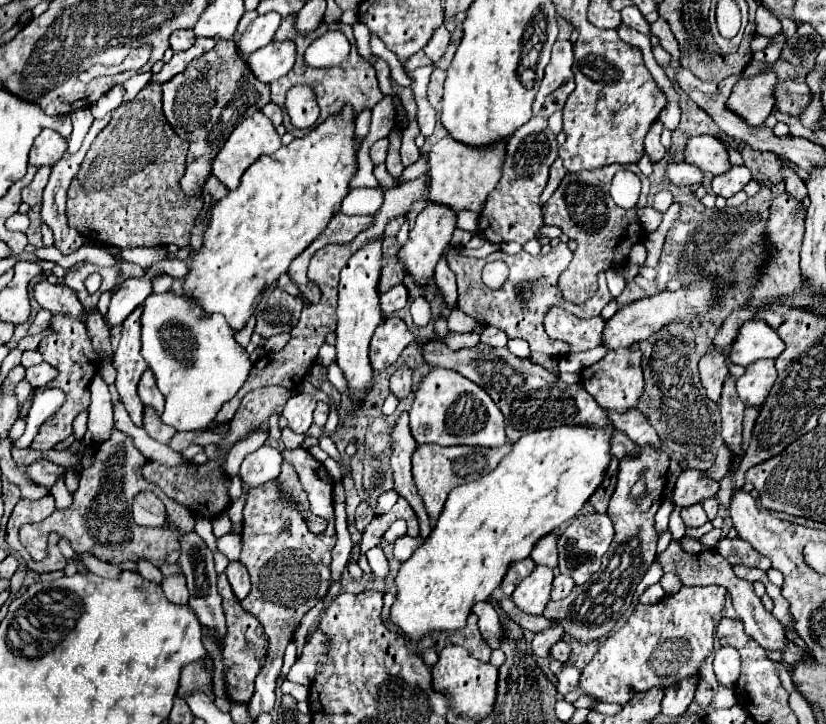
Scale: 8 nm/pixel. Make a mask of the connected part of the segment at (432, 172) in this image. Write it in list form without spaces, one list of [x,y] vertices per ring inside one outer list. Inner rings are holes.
[[[445,136],[429,150],[429,176],[431,176],[431,188],[429,188],[429,200],[445,204],[453,208],[455,212],[467,208],[473,212],[479,212],[483,208],[483,202],[487,194],[497,186],[503,162],[505,162],[505,148],[507,140],[487,144],[487,146],[469,146],[463,142],[457,142],[453,136]]]

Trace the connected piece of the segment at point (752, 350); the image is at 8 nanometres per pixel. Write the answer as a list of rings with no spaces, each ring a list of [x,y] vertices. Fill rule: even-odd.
[[[747,320],[739,328],[737,338],[729,350],[729,362],[739,366],[749,366],[761,358],[777,358],[785,350],[779,334],[763,320]]]

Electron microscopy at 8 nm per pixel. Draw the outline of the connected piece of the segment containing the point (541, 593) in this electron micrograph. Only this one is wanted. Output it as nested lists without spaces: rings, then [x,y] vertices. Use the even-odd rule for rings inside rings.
[[[537,566],[513,592],[515,604],[527,614],[541,614],[549,602],[553,582],[553,570],[549,566]]]

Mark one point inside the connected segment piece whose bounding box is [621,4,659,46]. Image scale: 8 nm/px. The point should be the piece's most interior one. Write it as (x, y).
(631, 16)

